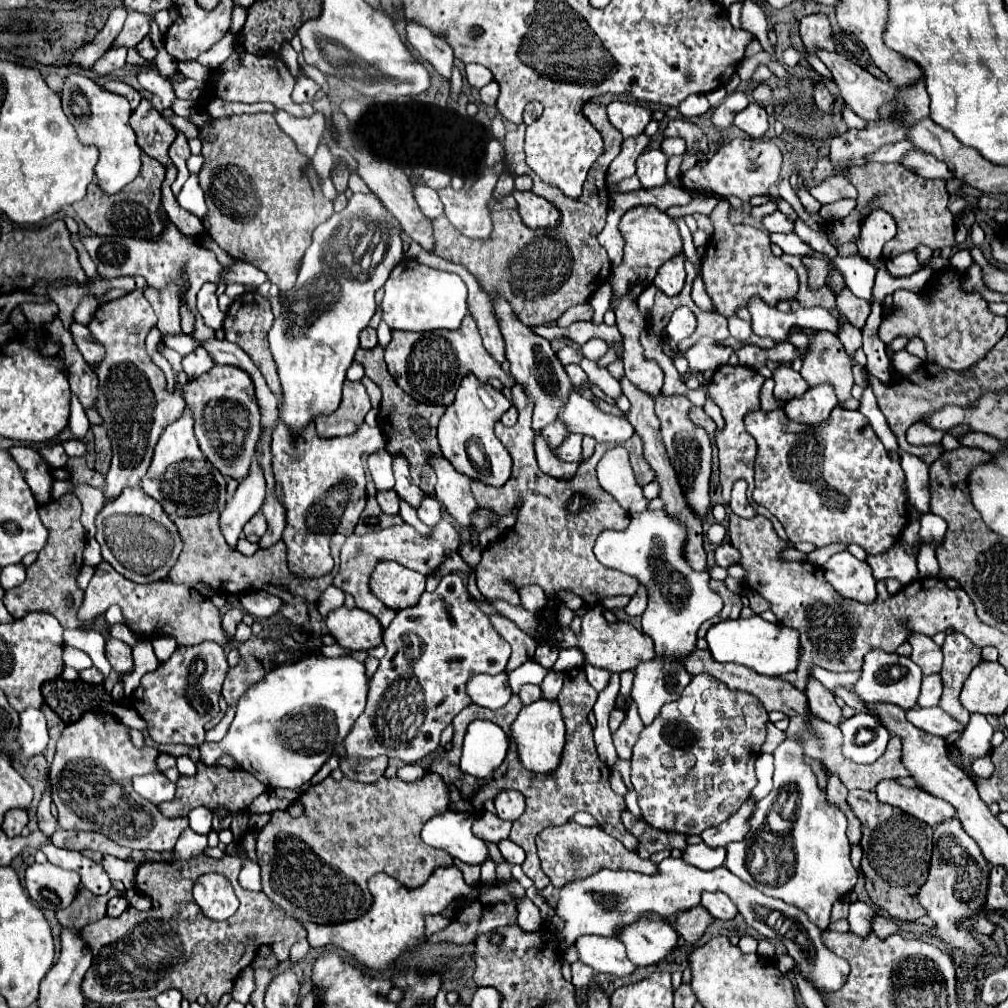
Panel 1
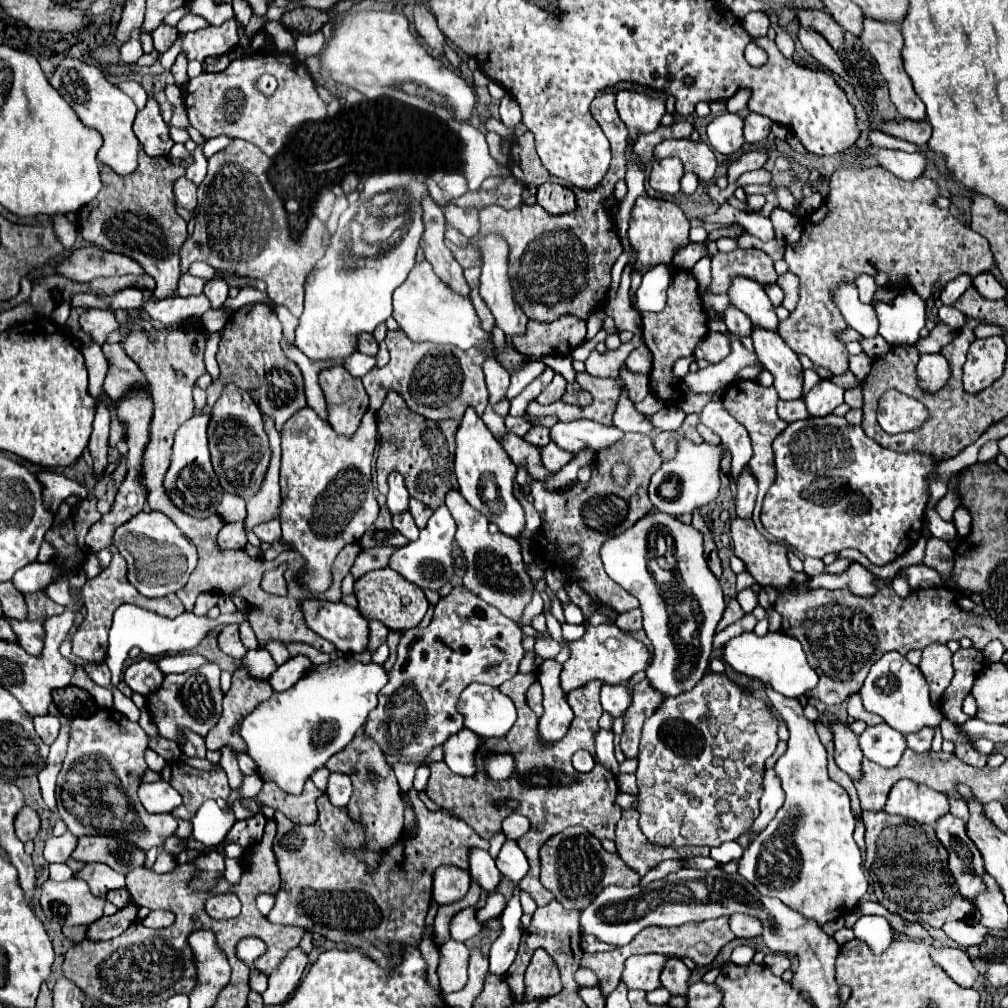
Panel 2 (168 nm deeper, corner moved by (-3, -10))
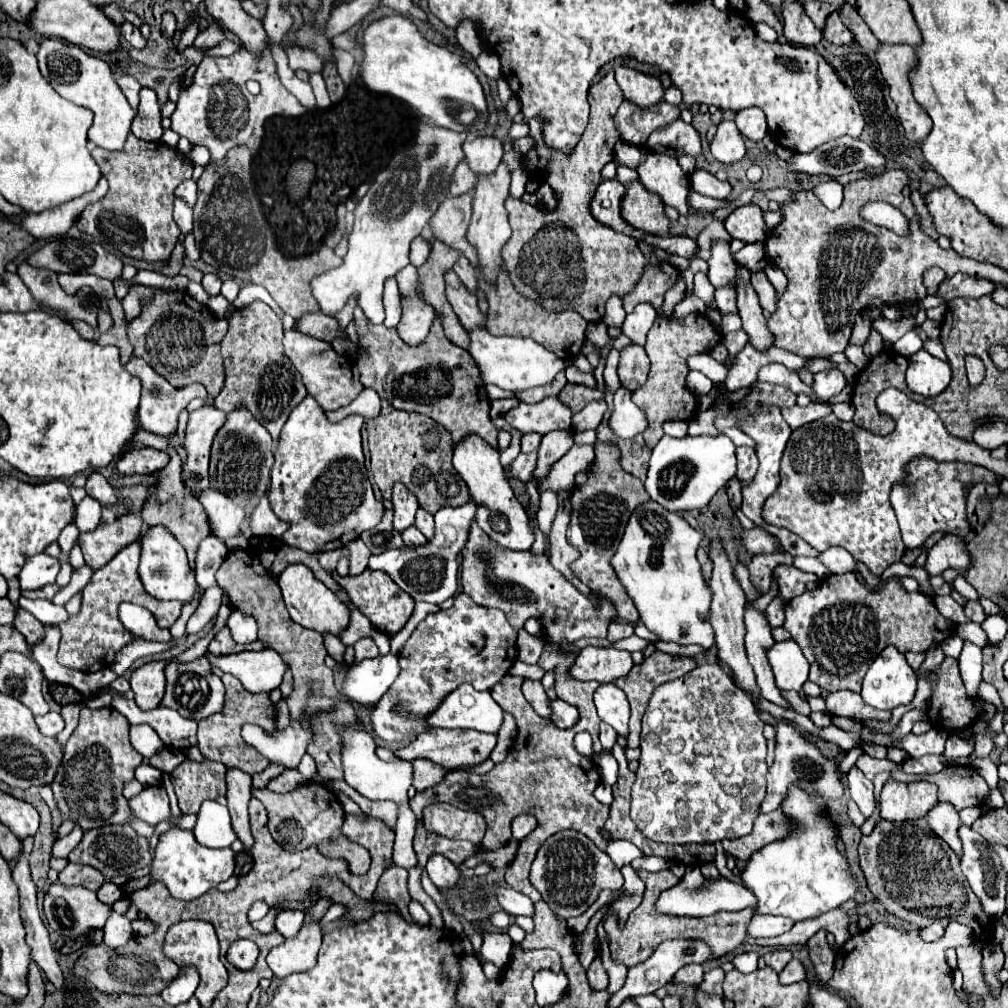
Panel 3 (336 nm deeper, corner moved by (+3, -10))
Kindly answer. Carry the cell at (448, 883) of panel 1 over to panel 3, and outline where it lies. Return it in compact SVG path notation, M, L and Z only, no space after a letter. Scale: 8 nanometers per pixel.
M432 855L428 859L426 871L428 871L428 877L432 879L432 883L438 889L452 889L462 879L462 873L460 873L458 865L454 865L452 861L448 861L442 855Z

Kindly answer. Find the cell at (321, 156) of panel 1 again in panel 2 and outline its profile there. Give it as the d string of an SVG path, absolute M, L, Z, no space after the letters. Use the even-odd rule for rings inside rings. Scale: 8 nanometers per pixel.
M290 53L248 55L234 59L222 73L202 73L192 79L186 93L190 123L206 139L218 135L246 139L270 157L278 155L288 145L292 131L296 131L302 123L326 119L326 103L318 97L312 75L306 65ZM264 73L274 75L278 81L278 89L272 97L266 97L254 89L254 79Z

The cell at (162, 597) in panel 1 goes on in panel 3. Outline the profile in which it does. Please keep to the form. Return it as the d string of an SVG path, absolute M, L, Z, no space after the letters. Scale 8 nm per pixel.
M134 541L134 543L126 545L110 563L106 563L104 567L94 571L92 579L84 587L80 613L76 617L70 617L66 623L58 625L60 631L62 631L58 663L62 663L64 667L70 667L70 669L84 671L84 673L100 671L100 669L110 667L114 663L116 653L126 643L137 638L128 633L118 619L116 611L118 611L118 603L122 603L122 601L130 601L130 603L136 603L136 605L142 605L142 607L150 609L152 615L158 619L160 627L170 627L178 619L182 603L178 603L178 601L158 601L158 599L146 595L146 591L144 591L144 587L138 579L138 573L136 573L138 555L140 555L140 547Z

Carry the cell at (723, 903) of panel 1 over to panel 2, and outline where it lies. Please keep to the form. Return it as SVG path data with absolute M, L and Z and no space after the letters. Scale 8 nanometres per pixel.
M742 913L730 915L730 927L732 927L732 931L734 931L738 937L742 937L742 939L760 937L760 931L762 931L760 919L756 919L756 917L752 917L752 915L742 915Z

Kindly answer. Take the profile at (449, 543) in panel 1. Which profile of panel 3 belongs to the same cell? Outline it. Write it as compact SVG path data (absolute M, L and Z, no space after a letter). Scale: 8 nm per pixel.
M362 637L360 641L354 643L356 649L356 661L362 661L366 657L376 657L378 655L378 647L374 641L370 641L370 637Z

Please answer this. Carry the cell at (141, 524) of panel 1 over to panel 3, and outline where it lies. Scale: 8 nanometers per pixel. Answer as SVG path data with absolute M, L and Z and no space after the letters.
M160 525L150 527L140 539L138 539L142 553L140 553L140 567L138 567L138 577L146 589L148 595L152 595L154 599L160 601L180 601L180 603L188 603L196 591L196 581L194 575L190 573L190 565L186 559L186 551L184 547L178 543L178 539Z

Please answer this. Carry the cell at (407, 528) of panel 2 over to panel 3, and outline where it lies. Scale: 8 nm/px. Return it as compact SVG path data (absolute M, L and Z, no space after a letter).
M410 525L410 527L406 527L406 529L402 531L402 539L404 539L404 543L406 543L408 547L418 547L418 545L426 543L426 537L424 537L414 525Z

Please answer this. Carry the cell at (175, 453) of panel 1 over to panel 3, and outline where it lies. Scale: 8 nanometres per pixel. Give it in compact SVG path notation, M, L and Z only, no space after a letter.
M204 405L190 413L182 443L186 449L186 461L182 463L182 483L194 497L200 497L200 493L210 487L208 481L210 445L218 427L222 427L224 421L226 413L218 411L212 405Z

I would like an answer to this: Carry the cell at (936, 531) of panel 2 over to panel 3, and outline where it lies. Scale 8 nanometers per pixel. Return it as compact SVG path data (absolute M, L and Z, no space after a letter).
M926 457L916 459L910 467L906 467L906 471L910 475L910 495L906 497L902 487L894 487L890 501L898 515L902 541L907 549L916 549L924 545L924 541L936 531L964 537L968 533L968 519L966 519L968 487L980 481L988 483L996 481L996 475L986 471L984 467L966 463L934 463L932 459Z

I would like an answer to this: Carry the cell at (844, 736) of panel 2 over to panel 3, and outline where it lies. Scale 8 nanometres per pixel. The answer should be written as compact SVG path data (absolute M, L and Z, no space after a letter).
M850 767L846 779L848 779L850 797L856 801L860 811L866 817L870 817L874 811L874 785L862 775L862 771L858 767Z

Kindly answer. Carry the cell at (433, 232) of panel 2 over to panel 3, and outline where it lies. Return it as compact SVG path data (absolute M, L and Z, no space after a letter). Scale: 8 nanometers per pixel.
M446 271L444 273L444 281L446 281L446 297L448 297L448 303L452 305L454 313L458 315L460 323L464 325L466 331L474 329L476 325L482 325L484 327L484 315L478 311L478 305L476 305L476 297L470 295L466 291L466 287L462 287L462 281L458 279L458 275L454 275L454 271Z

